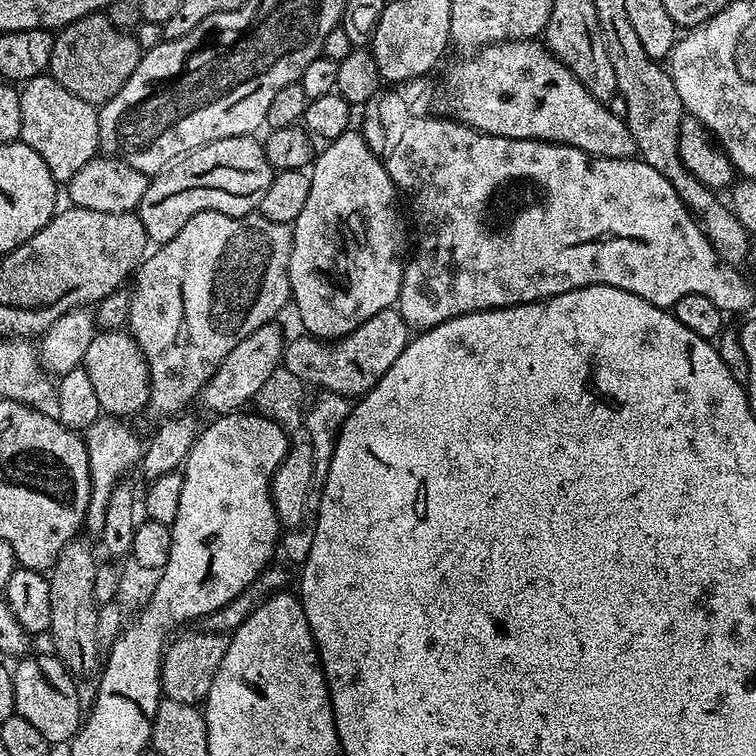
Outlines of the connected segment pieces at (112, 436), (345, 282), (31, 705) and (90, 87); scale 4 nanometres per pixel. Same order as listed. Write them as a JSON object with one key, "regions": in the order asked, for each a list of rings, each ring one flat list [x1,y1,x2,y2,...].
{"regions":[[[101,415,100,419,87,428,82,439,88,451,88,465,90,466,90,502,84,515,83,527,88,528,87,535,98,538,102,534,102,526,108,524,108,502,110,494,116,491,116,485,121,479,123,468,136,468,142,455,142,440,136,437,127,419,118,416]],[[346,131,323,147,310,165,310,198,306,198,302,214,298,214,296,223,291,225,288,281,292,287,291,299,301,315,305,333,312,338,317,336,320,342,335,342,399,301,405,265,405,261,400,260,404,224,396,217,398,193,394,182,359,131]],[[29,654,17,659,15,664,11,669,16,703,15,715,26,718,26,722,31,722,49,744,67,745,82,727,82,709,78,704,78,693,75,689,77,677,69,672,55,654,48,656]],[[92,12,88,16,70,22,55,33,48,72,59,84,66,86,70,94,82,98,82,102,102,106,134,74,142,49,132,32,124,32,104,12]]]}

